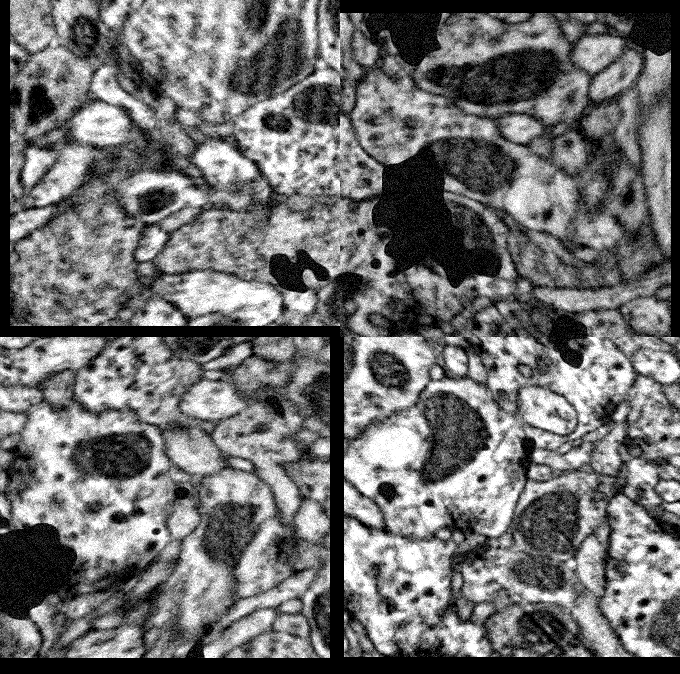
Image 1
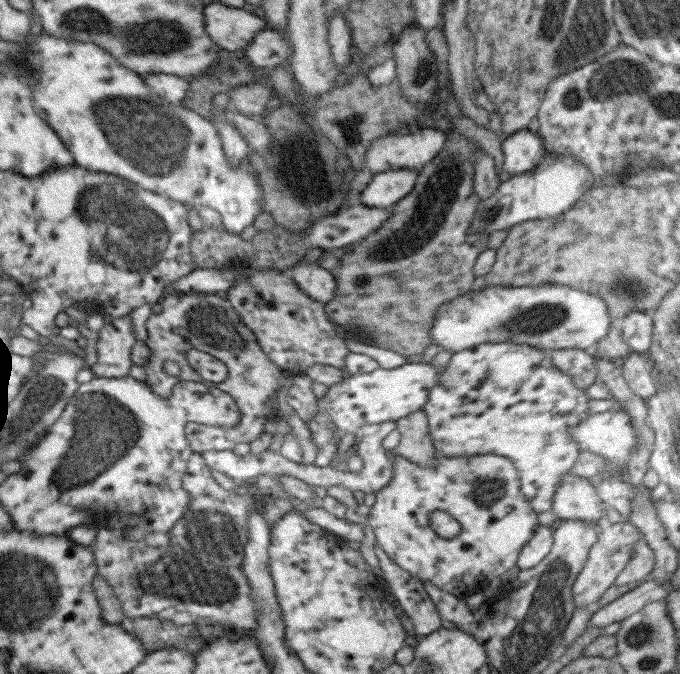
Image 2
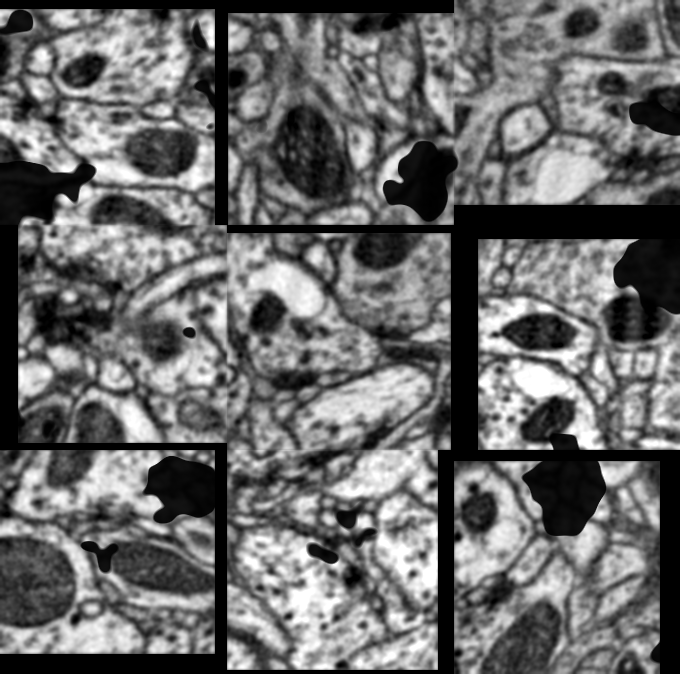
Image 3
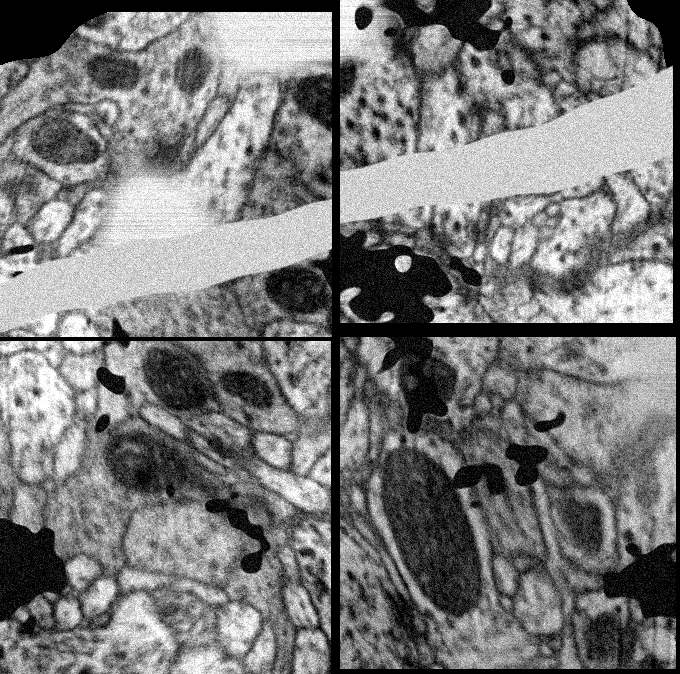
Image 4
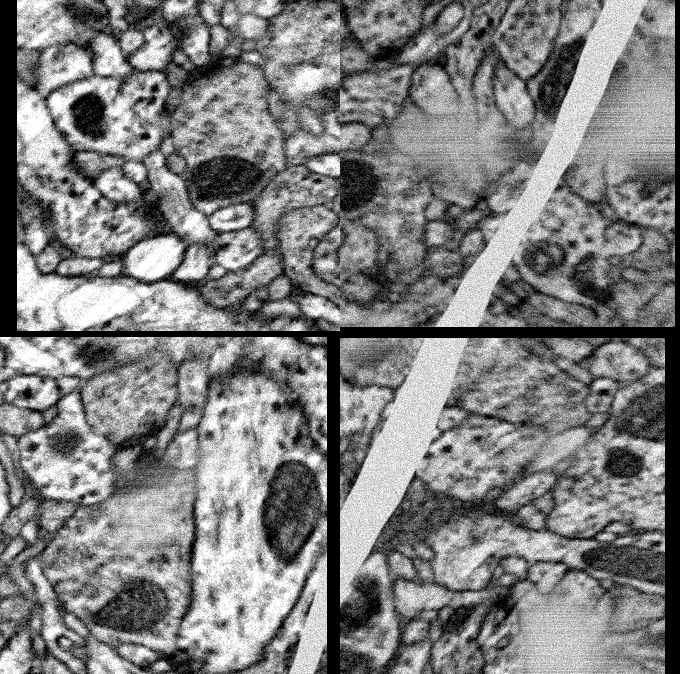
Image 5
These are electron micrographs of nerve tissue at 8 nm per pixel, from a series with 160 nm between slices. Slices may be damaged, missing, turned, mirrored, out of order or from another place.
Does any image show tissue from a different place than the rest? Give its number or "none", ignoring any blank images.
none

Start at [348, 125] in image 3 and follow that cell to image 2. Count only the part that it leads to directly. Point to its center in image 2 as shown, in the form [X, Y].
[420, 149]

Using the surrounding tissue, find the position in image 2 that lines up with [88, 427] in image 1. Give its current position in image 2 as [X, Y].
[440, 453]

